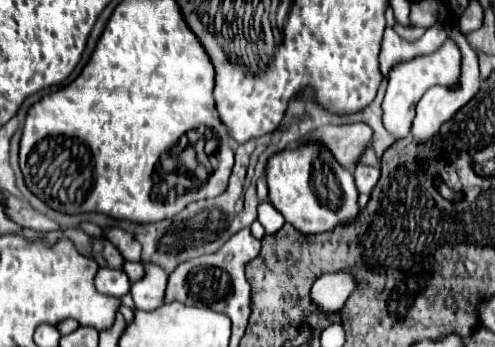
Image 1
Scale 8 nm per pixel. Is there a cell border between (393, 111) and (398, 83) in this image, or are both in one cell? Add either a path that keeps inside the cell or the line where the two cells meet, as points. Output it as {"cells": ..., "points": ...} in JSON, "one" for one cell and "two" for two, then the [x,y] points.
{"cells":"one","points":[[390,105]]}

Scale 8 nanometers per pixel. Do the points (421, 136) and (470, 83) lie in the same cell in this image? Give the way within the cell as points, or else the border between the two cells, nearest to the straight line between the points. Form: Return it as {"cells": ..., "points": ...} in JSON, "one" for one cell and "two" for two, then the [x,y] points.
{"cells":"one","points":[[456,103]]}

